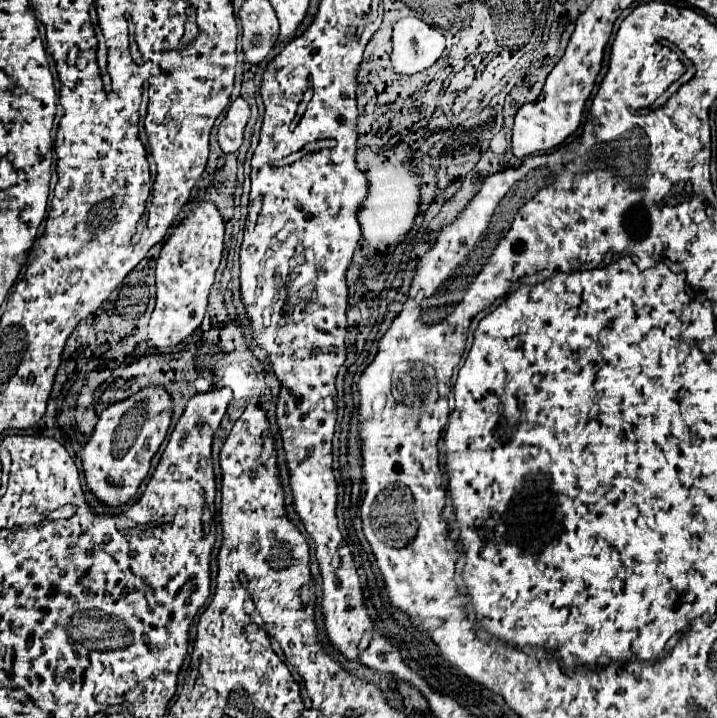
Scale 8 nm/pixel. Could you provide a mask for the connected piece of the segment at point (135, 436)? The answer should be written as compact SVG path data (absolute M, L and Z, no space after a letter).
M144 388L128 400L108 406L88 444L82 448L82 470L88 490L106 506L128 504L142 480L148 476L150 462L166 438L172 418L172 398L162 388Z

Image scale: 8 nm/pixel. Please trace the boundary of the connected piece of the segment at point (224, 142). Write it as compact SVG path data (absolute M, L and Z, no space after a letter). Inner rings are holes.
M244 98L234 100L218 128L218 144L224 154L236 152L240 148L244 126L248 118L250 118L250 106L246 104L246 100Z

